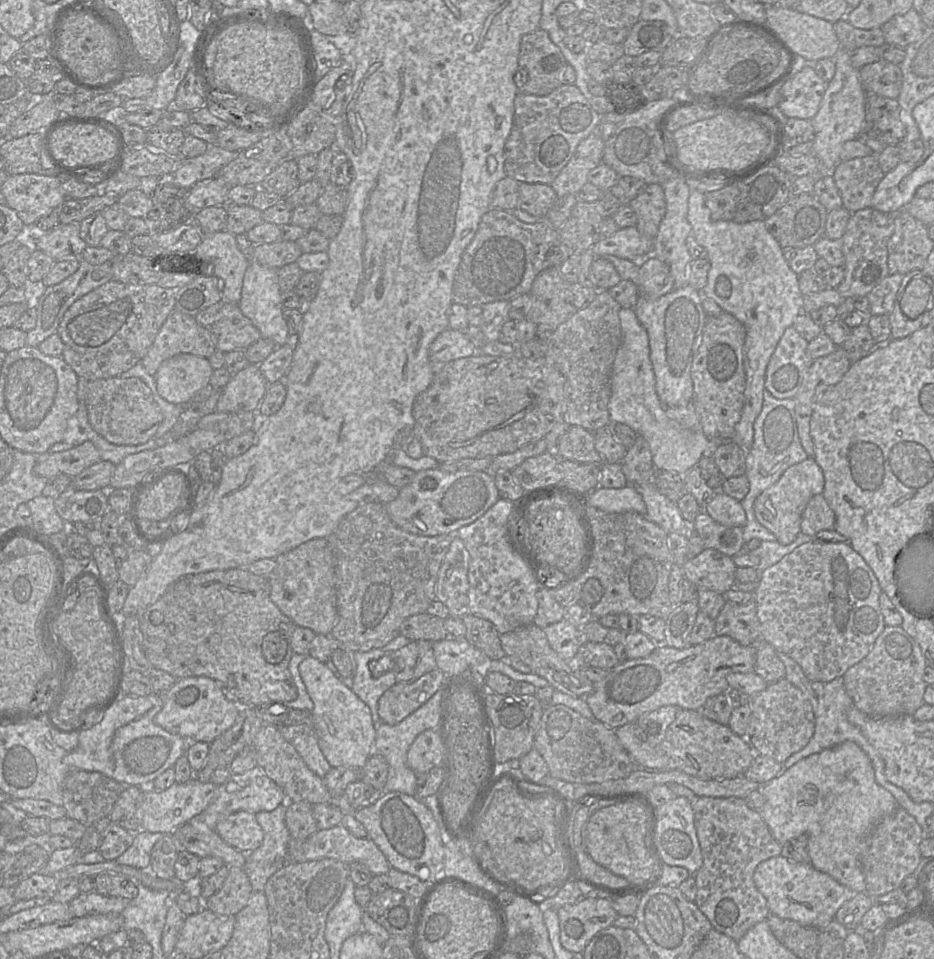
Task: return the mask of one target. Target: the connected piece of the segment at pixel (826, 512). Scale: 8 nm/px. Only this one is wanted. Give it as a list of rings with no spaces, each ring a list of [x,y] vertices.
[[[817,494],[810,499],[802,514],[800,528],[808,536],[835,528],[835,514],[823,494]]]

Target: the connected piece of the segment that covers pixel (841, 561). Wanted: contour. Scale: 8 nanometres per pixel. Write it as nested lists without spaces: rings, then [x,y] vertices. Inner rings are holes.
[[[804,543],[785,555],[779,562],[765,569],[761,575],[759,585],[754,592],[757,617],[760,622],[760,638],[769,643],[776,652],[782,652],[794,659],[802,668],[805,675],[812,681],[829,682],[842,677],[845,672],[865,656],[872,649],[875,640],[886,627],[884,617],[880,611],[879,596],[882,592],[878,579],[862,556],[847,543]]]

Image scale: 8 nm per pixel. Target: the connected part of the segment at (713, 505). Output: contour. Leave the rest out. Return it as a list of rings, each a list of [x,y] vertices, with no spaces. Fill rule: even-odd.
[[[721,490],[716,491],[703,510],[713,520],[724,526],[744,527],[746,523],[746,513],[741,502]]]

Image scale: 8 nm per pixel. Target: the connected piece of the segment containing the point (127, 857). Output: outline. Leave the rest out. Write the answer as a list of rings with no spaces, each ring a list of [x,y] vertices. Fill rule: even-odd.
[[[140,829],[134,833],[132,845],[115,861],[118,864],[137,869],[149,869],[152,849],[155,843],[164,835],[166,834],[152,833]]]

